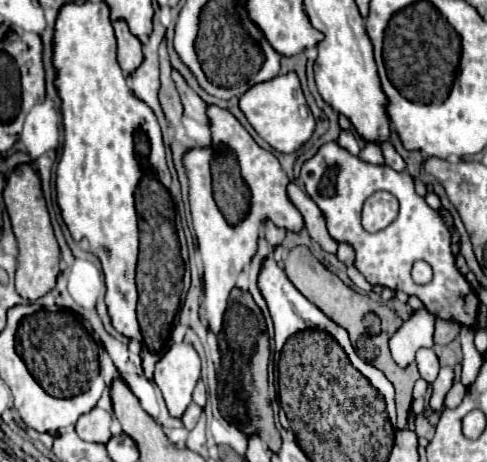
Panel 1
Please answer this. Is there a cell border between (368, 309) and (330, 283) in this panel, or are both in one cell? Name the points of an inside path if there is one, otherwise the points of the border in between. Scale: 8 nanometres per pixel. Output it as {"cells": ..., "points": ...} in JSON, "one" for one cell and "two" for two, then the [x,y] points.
{"cells":"one","points":[[347,304]]}

